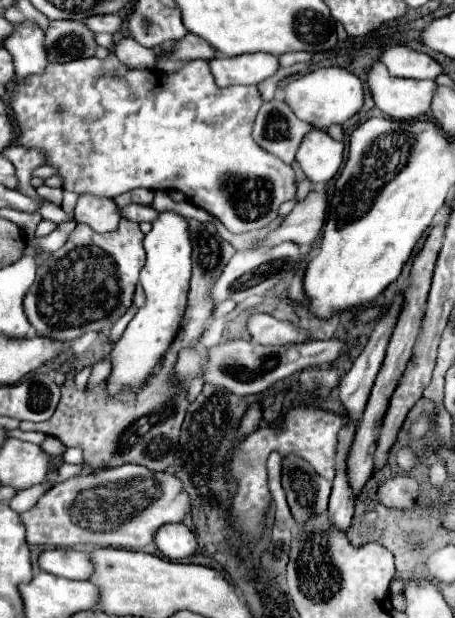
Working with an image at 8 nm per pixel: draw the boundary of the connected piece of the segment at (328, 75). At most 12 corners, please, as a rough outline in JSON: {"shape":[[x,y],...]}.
{"shape":[[319,68],[283,92],[295,116],[327,130],[363,106],[345,68]]}

